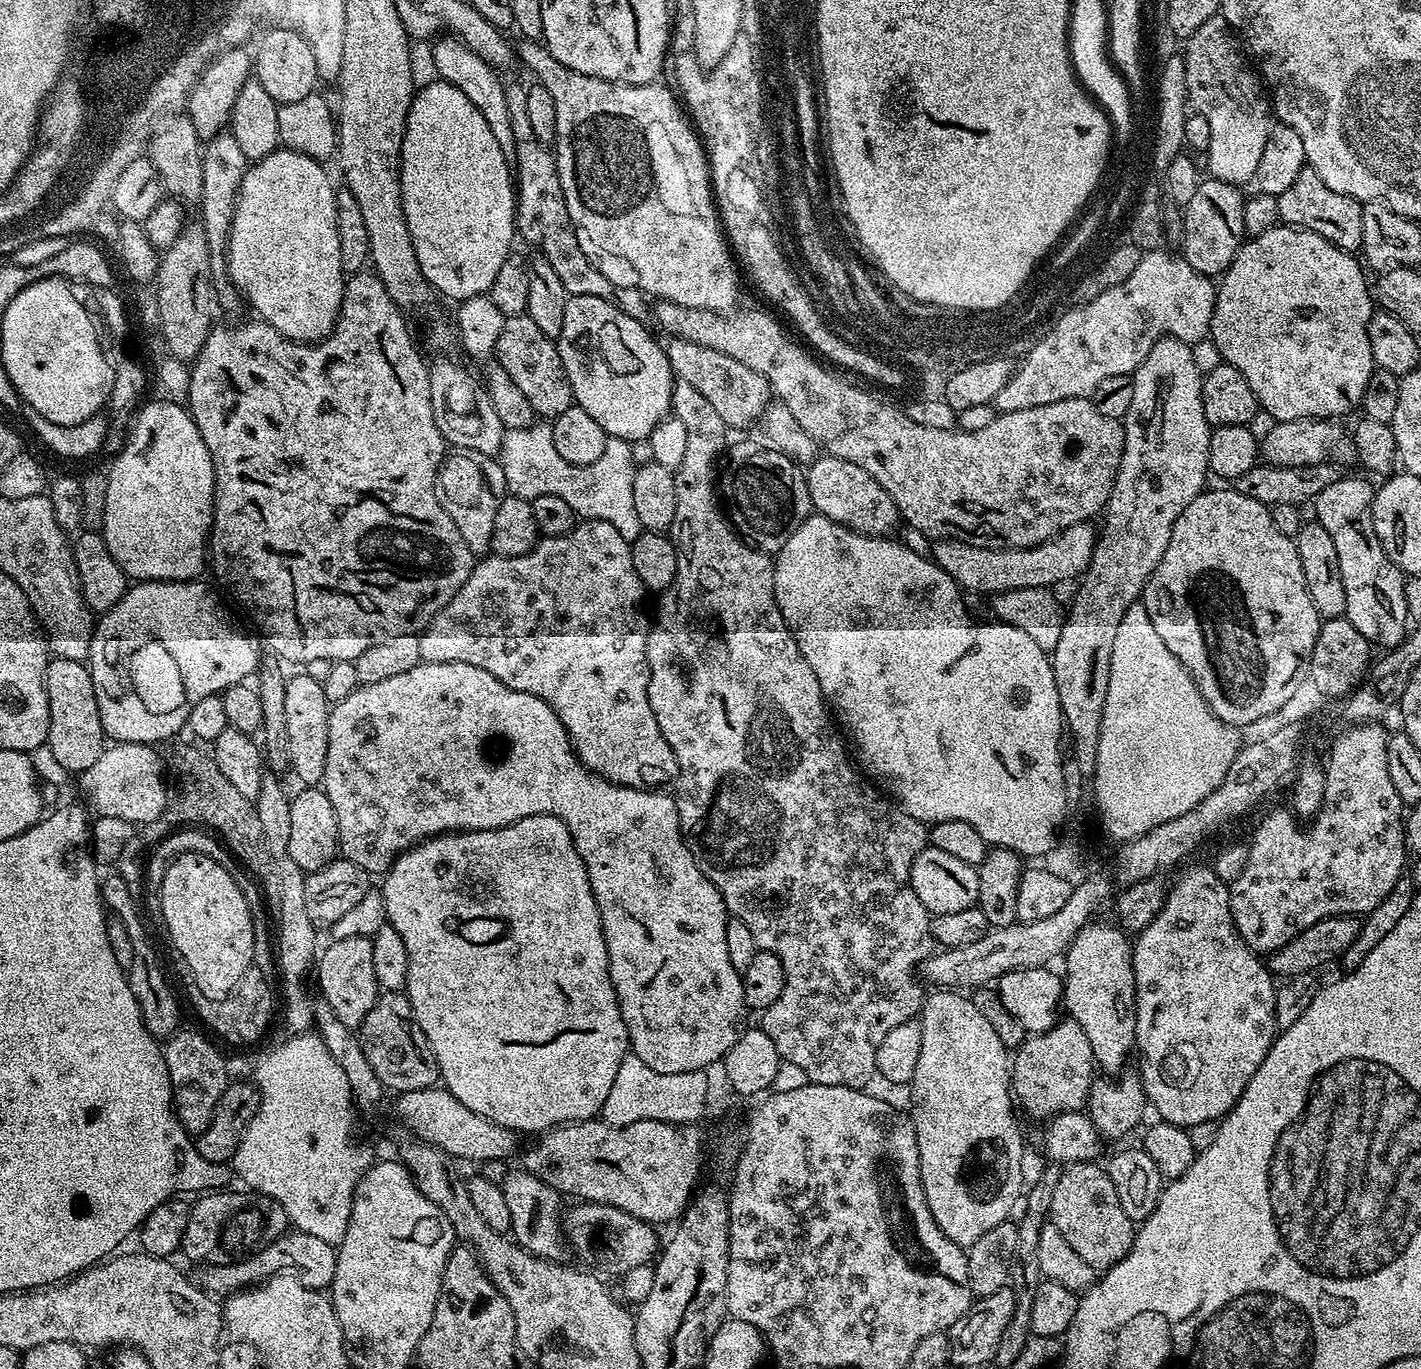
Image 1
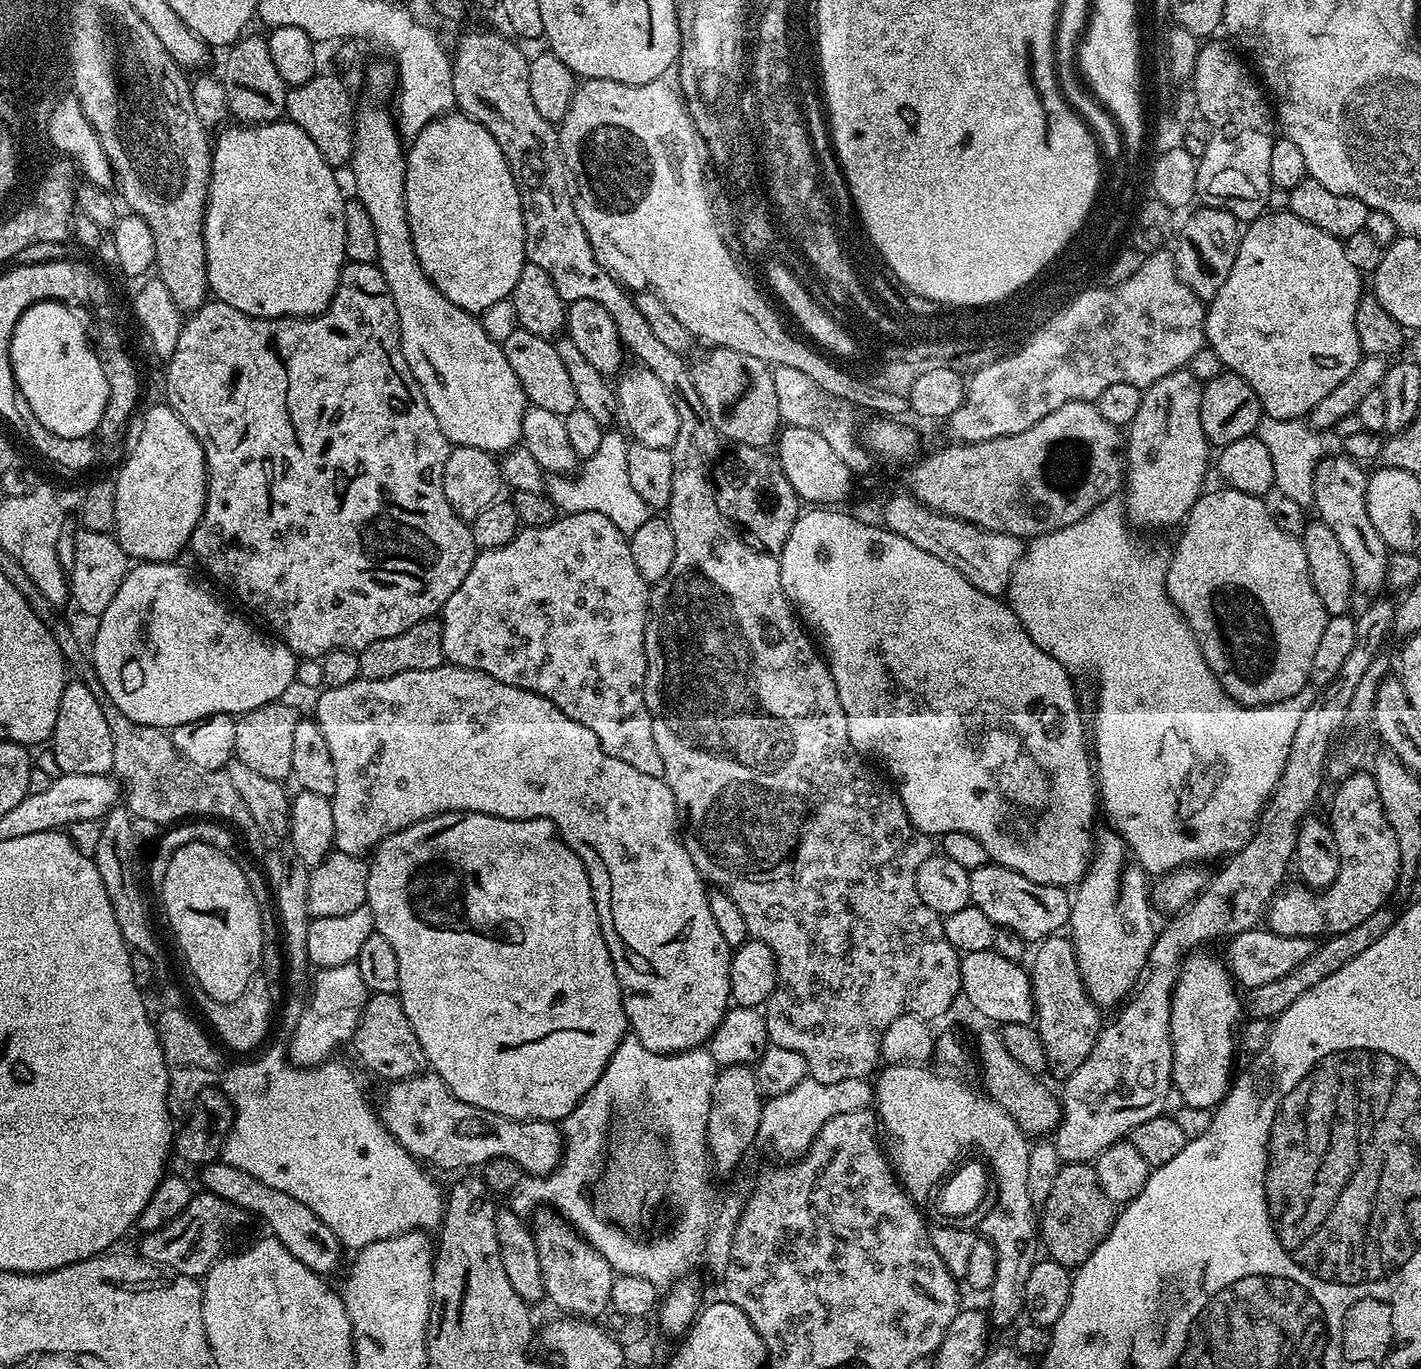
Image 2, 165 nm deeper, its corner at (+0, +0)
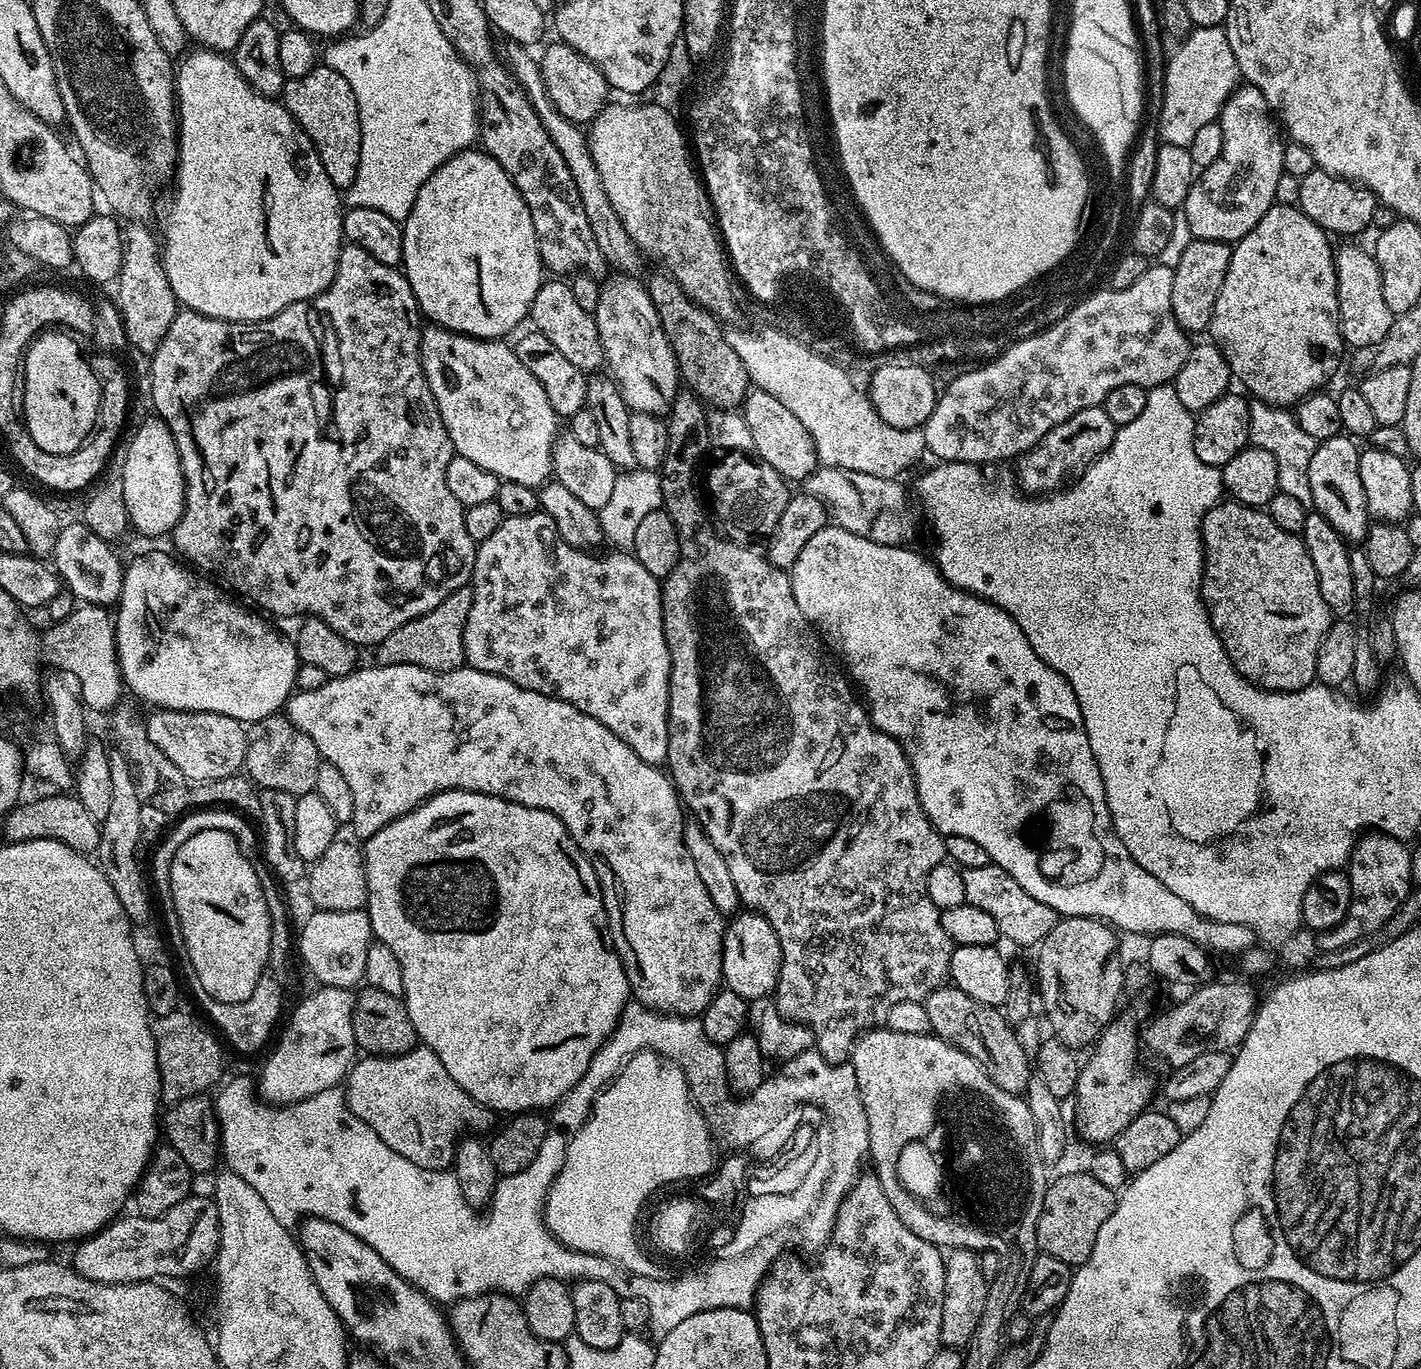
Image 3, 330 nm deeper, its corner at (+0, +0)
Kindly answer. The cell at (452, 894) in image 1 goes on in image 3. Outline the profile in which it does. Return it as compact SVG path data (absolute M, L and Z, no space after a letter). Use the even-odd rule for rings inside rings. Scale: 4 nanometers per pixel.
M439 792L437 796L431 796L425 804L418 805L413 812L400 816L382 830L378 830L378 834L367 837L363 841L362 851L366 874L368 875L366 911L372 923L372 935L379 943L390 946L390 950L394 950L394 955L398 957L398 963L402 965L402 986L404 987L402 999L408 1008L410 1022L414 1022L414 1030L422 1041L423 1047L434 1050L434 1054L438 1054L442 1066L446 1066L446 1074L450 1074L450 1078L454 1078L454 1082L458 1082L458 1086L462 1090L466 1090L466 1094L470 1094L470 1098L474 1098L479 1104L492 1109L497 1114L503 1114L503 1112L506 1112L505 1114L531 1113L533 1110L544 1110L542 1108L551 1109L579 1082L582 1074L586 1074L586 1066L590 1066L590 1058L594 1058L594 1054L598 1054L598 1050L606 1043L608 1035L612 1033L614 1026L620 1021L622 1010L630 1002L626 970L622 966L620 955L616 953L616 949L612 947L602 931L606 924L604 899L602 898L600 883L594 874L594 866L590 866L590 862L584 857L582 850L574 842L574 838L570 838L566 826L562 826L562 822L558 822L558 818L554 818L554 814L550 814L546 810L522 806L497 796L487 796L481 792Z

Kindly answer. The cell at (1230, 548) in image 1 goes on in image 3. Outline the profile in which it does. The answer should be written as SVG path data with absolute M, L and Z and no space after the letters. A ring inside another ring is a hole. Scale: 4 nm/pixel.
M1221 502L1213 506L1200 521L1200 539L1204 541L1204 581L1200 584L1200 592L1204 596L1204 605L1208 611L1210 622L1230 658L1230 662L1252 684L1259 688L1267 688L1269 692L1297 692L1316 680L1316 663L1318 662L1318 646L1322 646L1322 638L1333 622L1333 614L1322 598L1322 590L1318 590L1318 574L1314 574L1314 562L1310 562L1310 554L1306 550L1303 539L1294 533L1287 533L1276 526L1267 511L1252 508L1249 504Z

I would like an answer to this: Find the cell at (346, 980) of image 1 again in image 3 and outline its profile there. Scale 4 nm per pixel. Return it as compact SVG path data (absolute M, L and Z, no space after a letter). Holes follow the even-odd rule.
M317 987L317 992L312 992L292 1012L292 1021L283 1025L278 1039L275 1041L276 1049L268 1056L264 1069L260 1072L258 1092L267 1103L283 1106L296 1104L300 1100L310 1098L314 1094L322 1094L322 1090L337 1087L347 1077L348 1069L354 1063L357 1055L356 1039L354 1038L354 1022L352 1011L356 1005L355 995L347 988Z

